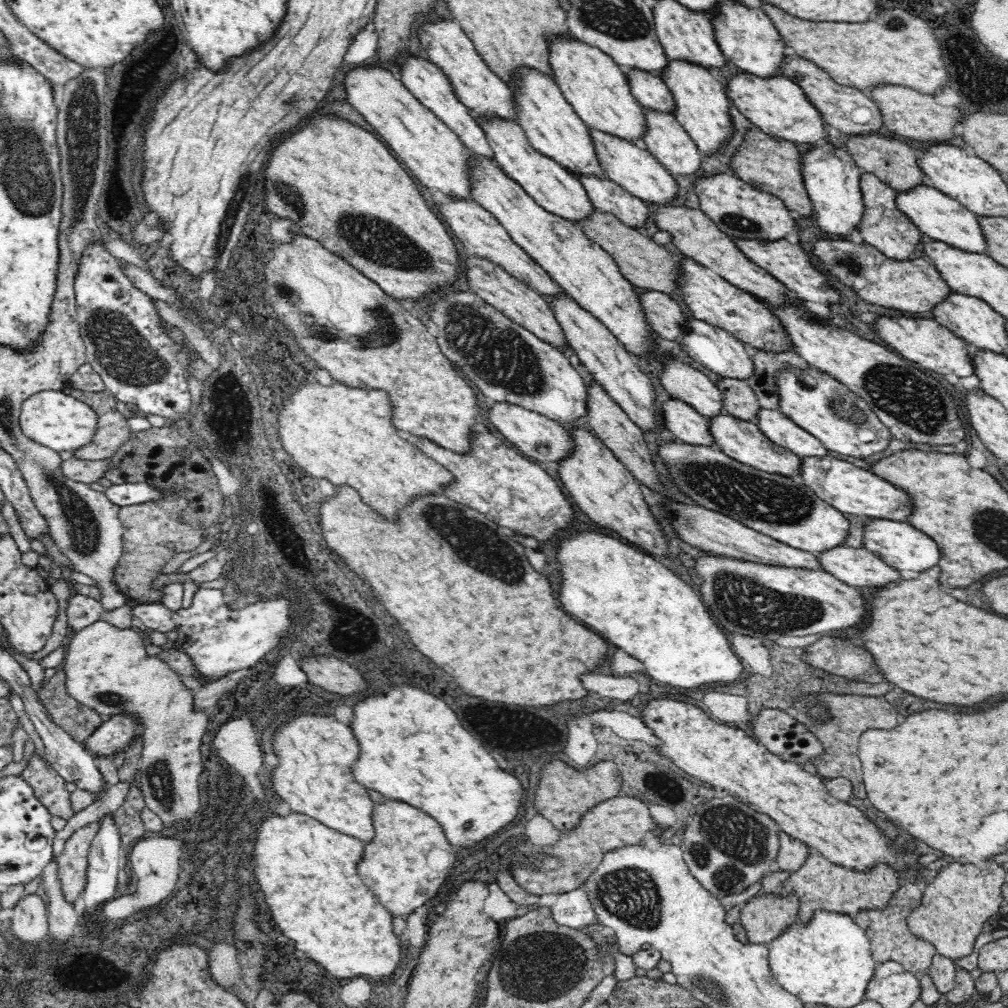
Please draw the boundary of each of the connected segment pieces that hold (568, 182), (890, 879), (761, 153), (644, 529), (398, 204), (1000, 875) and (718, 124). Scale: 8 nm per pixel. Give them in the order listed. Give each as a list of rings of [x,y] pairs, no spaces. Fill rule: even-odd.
[[[474,115],[477,123],[485,131],[486,140],[494,152],[493,158],[504,174],[510,177],[514,182],[522,185],[522,190],[539,206],[551,214],[561,216],[572,223],[582,222],[596,208],[590,202],[586,189],[582,186],[576,175],[561,167],[556,161],[538,152],[527,139],[525,132],[520,125],[514,121],[506,119],[486,119]]]
[[[811,851],[798,870],[790,872],[781,894],[794,893],[799,900],[799,922],[808,923],[814,911],[825,910],[856,916],[862,909],[886,907],[889,898],[902,885],[900,873],[884,863],[875,864],[865,871],[854,871],[834,864],[818,852]]]
[[[755,126],[746,131],[744,140],[732,155],[729,165],[744,182],[776,196],[784,202],[790,211],[796,211],[802,217],[808,217],[814,213],[812,201],[808,197],[803,181],[801,153],[798,151],[795,142],[768,135]]]
[[[561,423],[573,440],[573,451],[569,457],[558,461],[558,476],[566,490],[570,492],[575,504],[586,518],[592,518],[600,526],[616,530],[626,538],[644,548],[646,553],[658,556],[668,554],[666,534],[654,519],[648,503],[640,491],[640,483],[626,468],[622,461],[594,434],[583,427],[574,427],[572,423]]]
[[[318,115],[314,116],[310,122],[306,122],[298,132],[286,136],[286,140],[280,140],[276,146],[273,146],[269,156],[261,172],[261,180],[263,194],[266,198],[266,207],[270,209],[270,212],[280,218],[292,220],[292,223],[300,229],[301,234],[312,240],[317,240],[326,250],[333,252],[336,256],[340,256],[340,259],[357,268],[366,278],[378,284],[387,295],[398,300],[408,299],[413,302],[414,300],[427,302],[427,299],[431,298],[434,293],[456,286],[454,282],[458,278],[458,272],[463,274],[463,270],[460,270],[458,250],[456,245],[454,245],[450,230],[427,206],[424,197],[416,189],[412,178],[404,170],[400,162],[396,161],[396,158],[388,151],[388,148],[380,140],[376,139],[372,133],[340,117],[334,116],[332,118],[332,116]]]
[[[948,859],[948,865],[923,886],[921,901],[907,918],[909,929],[916,938],[932,943],[938,955],[952,960],[970,956],[986,920],[994,916],[1005,901],[1001,890],[1006,874],[1002,865],[993,860],[971,865]]]
[[[672,59],[661,74],[675,102],[673,115],[684,127],[704,155],[714,154],[724,146],[725,140],[734,132],[730,113],[731,100],[722,85],[708,69],[688,61]]]

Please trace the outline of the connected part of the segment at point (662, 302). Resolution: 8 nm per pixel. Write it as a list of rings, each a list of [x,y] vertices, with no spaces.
[[[650,289],[637,294],[637,299],[642,305],[647,324],[652,327],[654,333],[666,340],[677,342],[682,340],[682,337],[688,332],[686,321],[689,318],[668,293]]]

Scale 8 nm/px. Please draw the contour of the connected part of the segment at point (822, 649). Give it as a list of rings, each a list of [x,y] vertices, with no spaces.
[[[820,637],[812,646],[808,646],[804,660],[835,676],[863,684],[866,678],[870,678],[870,674],[878,674],[872,654],[860,650],[858,646],[846,646],[846,640],[840,638]]]

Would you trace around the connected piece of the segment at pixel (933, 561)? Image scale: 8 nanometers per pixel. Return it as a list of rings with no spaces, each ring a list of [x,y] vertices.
[[[868,518],[863,528],[863,547],[881,557],[886,564],[898,571],[924,572],[936,567],[941,557],[936,542],[906,521]]]

